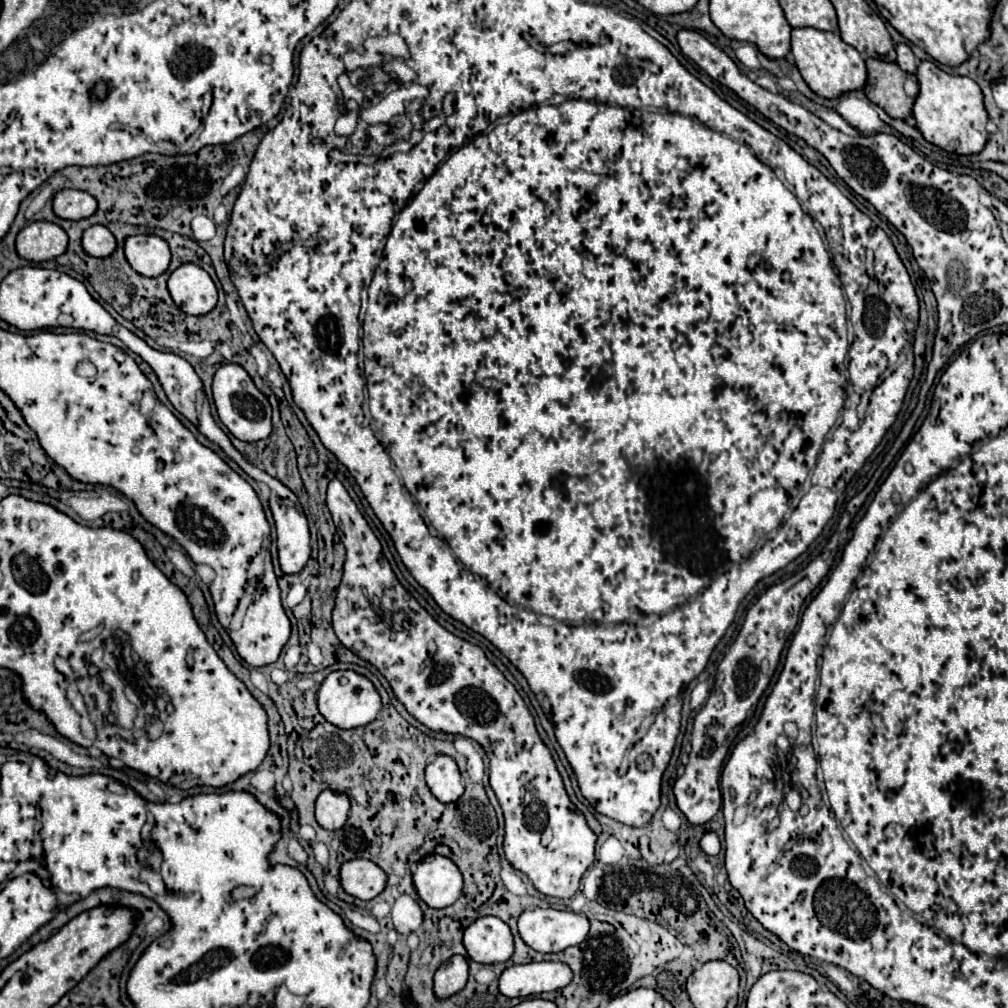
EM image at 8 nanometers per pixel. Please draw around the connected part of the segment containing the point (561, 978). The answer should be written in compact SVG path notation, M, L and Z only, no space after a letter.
M532 962L506 968L500 976L500 992L508 998L552 992L572 982L572 970L564 962Z

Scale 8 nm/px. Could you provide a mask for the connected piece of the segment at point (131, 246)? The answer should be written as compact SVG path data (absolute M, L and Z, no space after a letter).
M154 234L130 236L124 244L130 266L142 276L160 276L170 266L170 248L166 240Z

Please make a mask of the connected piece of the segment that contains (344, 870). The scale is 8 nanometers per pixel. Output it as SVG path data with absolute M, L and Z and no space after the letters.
M354 858L344 862L340 868L342 888L360 900L376 898L384 890L386 880L386 872L372 860Z

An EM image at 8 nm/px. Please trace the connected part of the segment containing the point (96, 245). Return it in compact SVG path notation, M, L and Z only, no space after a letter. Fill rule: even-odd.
M98 224L98 226L90 226L84 232L82 246L84 246L84 250L90 256L106 258L106 256L114 254L114 250L116 250L116 238L114 238L114 234L106 226Z

